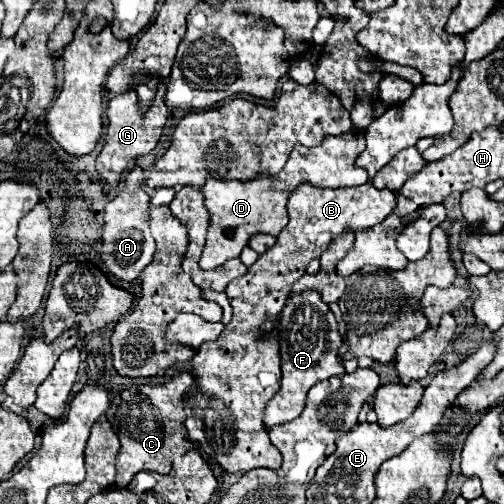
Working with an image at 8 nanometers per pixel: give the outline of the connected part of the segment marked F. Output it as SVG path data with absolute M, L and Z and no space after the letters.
M305 290L301 294L291 294L277 318L275 328L279 332L277 338L279 338L283 378L279 394L275 394L265 408L265 418L263 418L265 428L273 428L297 418L303 412L307 392L311 386L315 386L315 382L345 374L345 368L337 358L337 350L341 348L343 340L337 330L335 316L321 300L311 302L311 296L313 296L311 290Z

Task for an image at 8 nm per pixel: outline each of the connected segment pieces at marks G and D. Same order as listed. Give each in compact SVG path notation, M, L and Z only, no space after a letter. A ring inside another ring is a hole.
M161 80L159 82L159 90L157 90L157 96L149 108L147 114L139 114L139 106L137 106L137 94L131 90L127 94L119 94L119 96L113 96L109 106L107 106L107 118L109 118L109 124L107 124L107 138L105 138L105 144L95 160L97 164L97 172L101 176L101 180L105 180L107 184L111 186L117 186L119 180L121 180L121 172L127 168L127 164L139 156L145 156L149 154L159 138L161 138L161 132L163 132L163 126L167 122L167 116L169 116L169 110L163 102L163 96L165 96L165 82Z
M351 128L351 132L345 132L343 136L327 136L327 140L323 140L323 144L315 148L305 148L301 144L295 146L289 154L285 168L275 178L259 178L247 184L207 178L207 182L201 188L201 194L205 198L205 208L209 212L209 230L207 244L199 260L199 268L215 270L223 262L237 258L247 240L255 234L277 236L289 222L289 218L285 218L285 204L291 192L303 182L309 182L319 188L367 184L369 178L367 172L355 164L355 158L363 150L365 150L363 130Z

